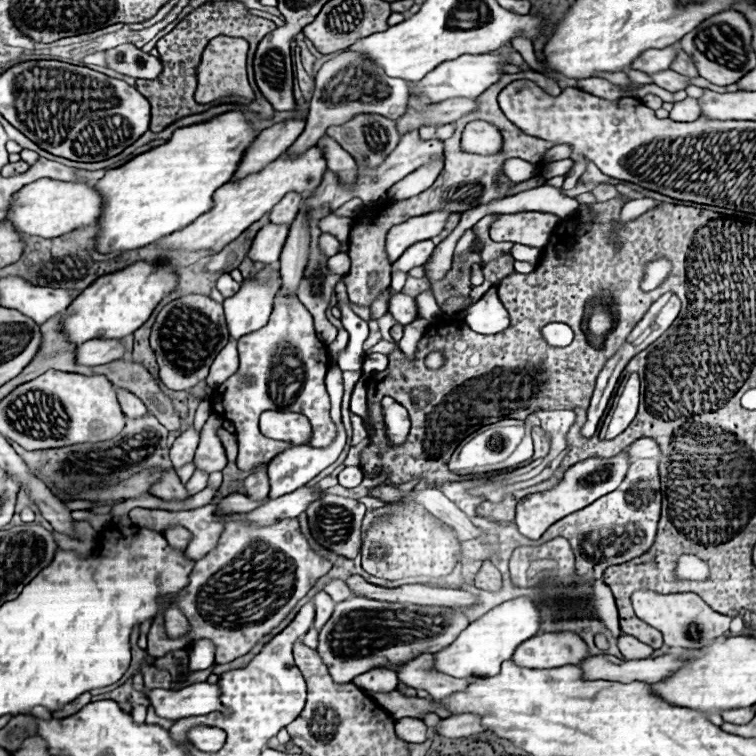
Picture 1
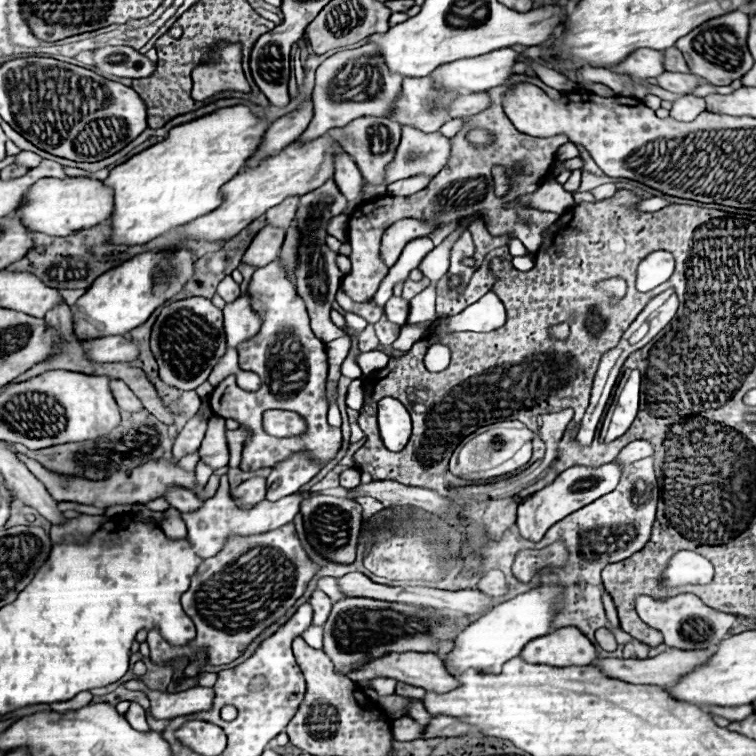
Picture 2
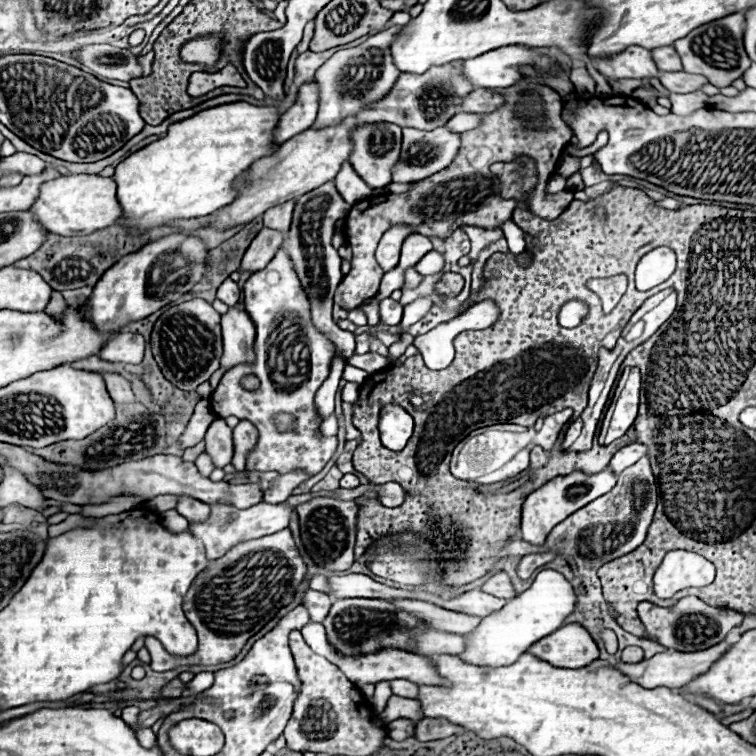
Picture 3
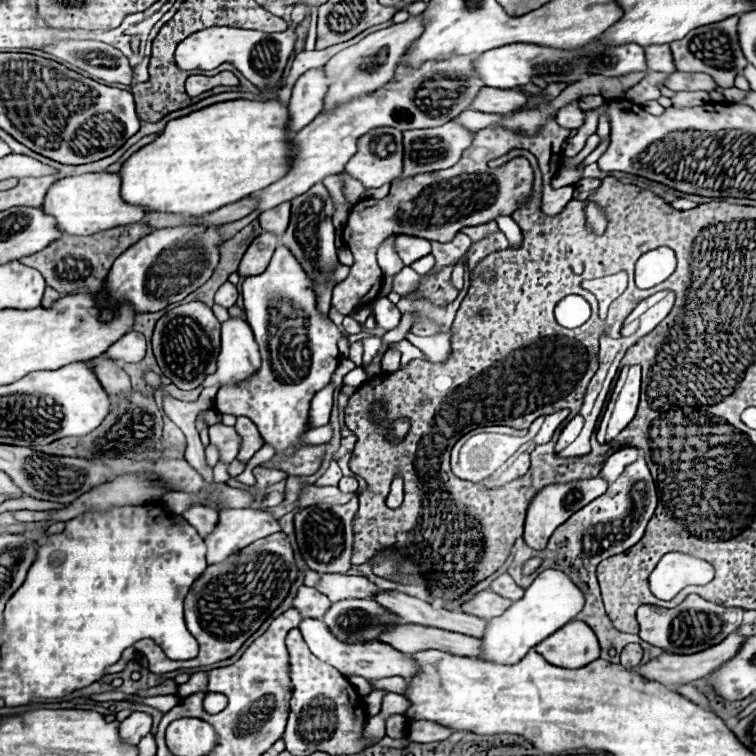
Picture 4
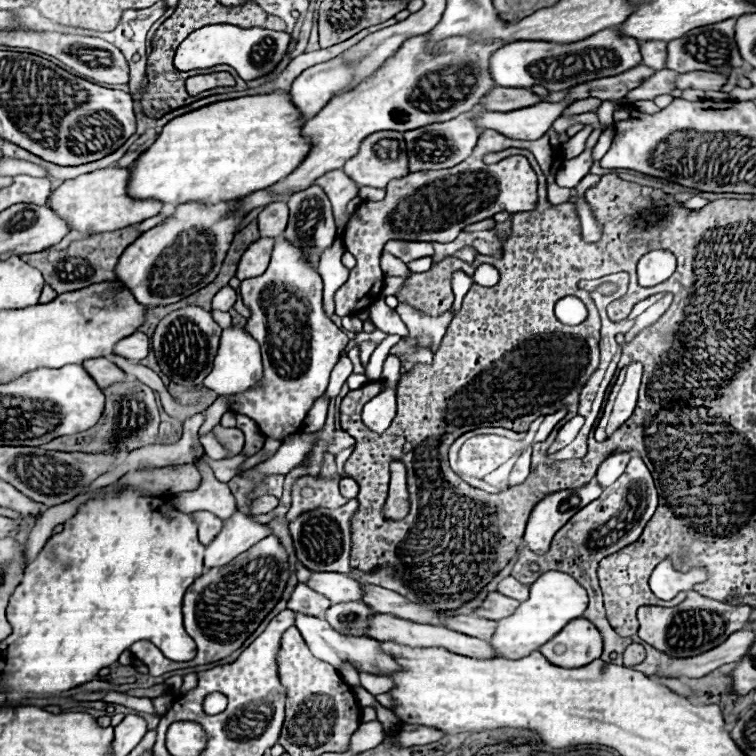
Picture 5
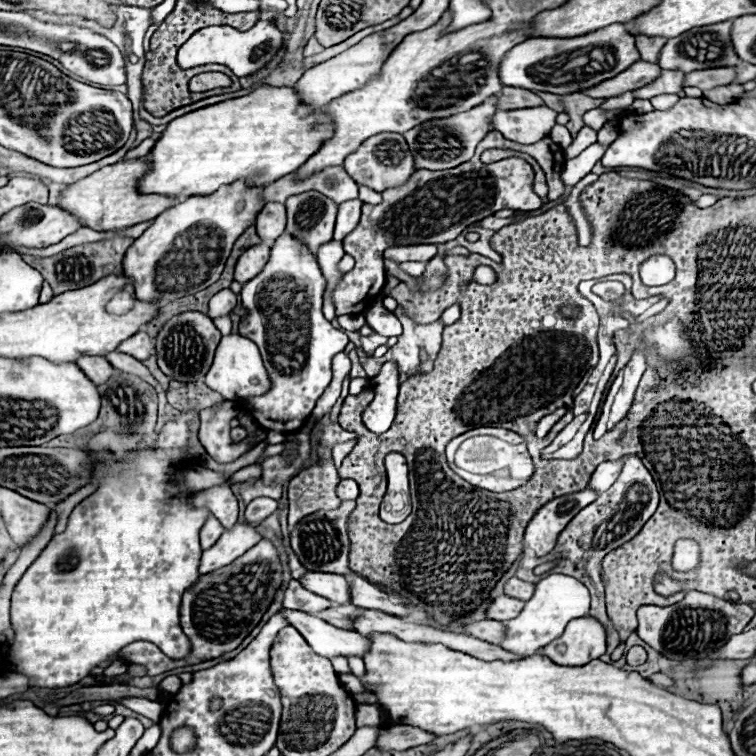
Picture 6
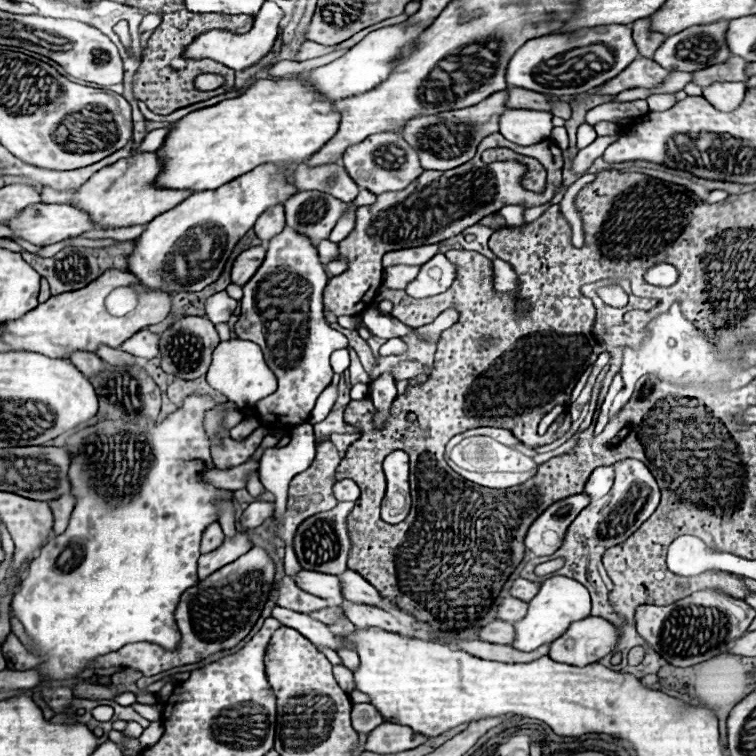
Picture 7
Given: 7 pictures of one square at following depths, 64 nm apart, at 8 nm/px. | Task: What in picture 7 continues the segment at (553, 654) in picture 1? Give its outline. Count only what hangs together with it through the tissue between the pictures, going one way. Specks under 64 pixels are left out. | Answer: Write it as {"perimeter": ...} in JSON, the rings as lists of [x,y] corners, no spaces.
{"perimeter":[[[588,616],[574,622],[564,636],[550,644],[548,656],[570,666],[586,666],[598,662],[612,652],[620,640],[622,630],[598,616]]]}

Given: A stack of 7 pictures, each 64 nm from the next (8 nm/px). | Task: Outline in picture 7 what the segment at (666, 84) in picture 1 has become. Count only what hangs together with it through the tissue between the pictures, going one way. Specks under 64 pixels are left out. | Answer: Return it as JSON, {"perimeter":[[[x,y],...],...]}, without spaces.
{"perimeter":[[[732,56],[726,64],[716,64],[716,68],[704,68],[704,72],[692,72],[692,82],[700,88],[706,88],[714,82],[746,82],[744,68],[746,60]]]}

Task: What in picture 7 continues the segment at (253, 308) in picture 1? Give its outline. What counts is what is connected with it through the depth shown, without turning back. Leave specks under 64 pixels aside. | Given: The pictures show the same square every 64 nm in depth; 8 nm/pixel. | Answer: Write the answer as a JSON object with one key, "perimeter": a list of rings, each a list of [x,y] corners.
{"perimeter":[[[240,338],[224,340],[214,350],[212,366],[206,374],[206,382],[242,410],[254,410],[258,400],[262,400],[264,396],[270,396],[276,390],[276,378],[266,366],[260,346],[248,340],[240,340]]]}

